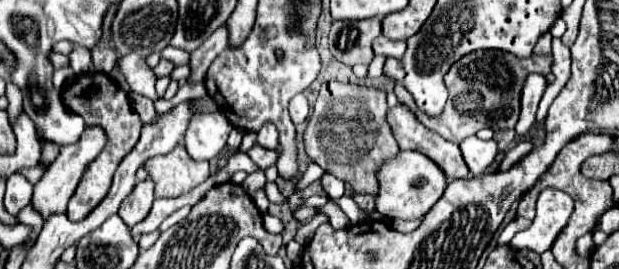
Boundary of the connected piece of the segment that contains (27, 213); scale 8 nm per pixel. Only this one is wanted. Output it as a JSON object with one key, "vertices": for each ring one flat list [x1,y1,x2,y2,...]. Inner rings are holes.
{"vertices":[[28,205,28,207,24,207,24,209,22,209,22,211,16,215,16,219,18,219,18,223,32,227,30,237,24,241,24,245,26,245,26,247,32,247,32,245,34,245,36,235,40,233,42,223,44,223,44,221,42,221,42,217,40,217,40,213,38,213,38,211,34,211,34,207,32,207,32,205]]}

